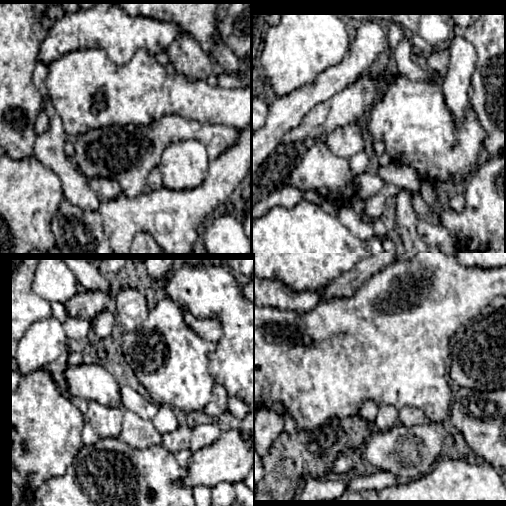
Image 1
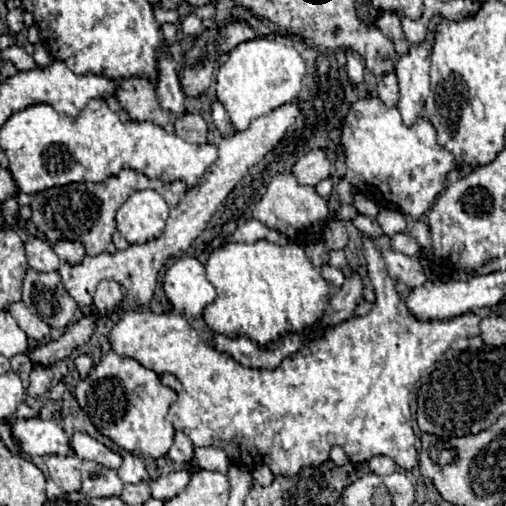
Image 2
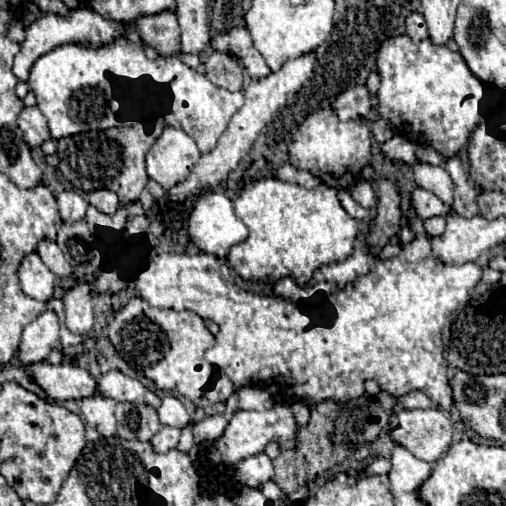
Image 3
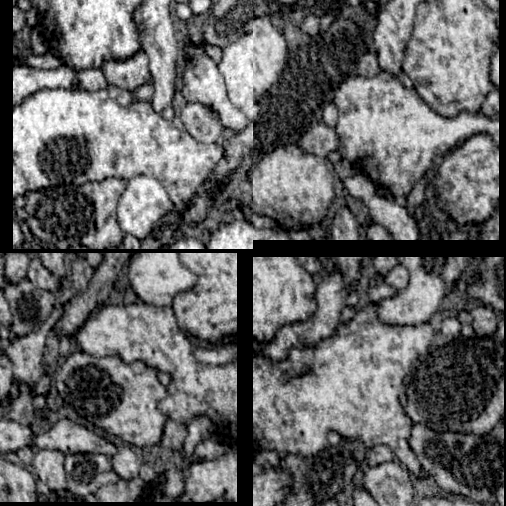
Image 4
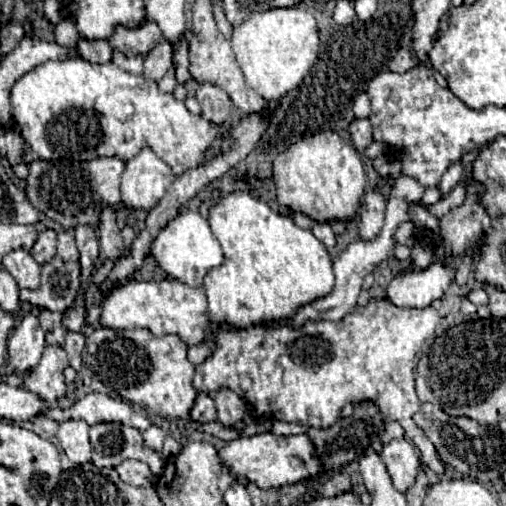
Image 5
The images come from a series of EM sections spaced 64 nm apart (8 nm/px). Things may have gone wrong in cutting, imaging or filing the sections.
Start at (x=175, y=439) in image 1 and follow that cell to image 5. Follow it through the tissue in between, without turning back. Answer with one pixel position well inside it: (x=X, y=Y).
(x=137, y=473)

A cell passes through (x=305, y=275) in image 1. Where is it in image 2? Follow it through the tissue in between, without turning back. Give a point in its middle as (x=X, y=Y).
(x=267, y=290)

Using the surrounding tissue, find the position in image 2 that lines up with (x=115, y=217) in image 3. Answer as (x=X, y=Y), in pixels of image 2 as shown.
(x=82, y=273)

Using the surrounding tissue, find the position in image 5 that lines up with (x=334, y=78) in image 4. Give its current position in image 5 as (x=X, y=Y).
(x=365, y=71)

